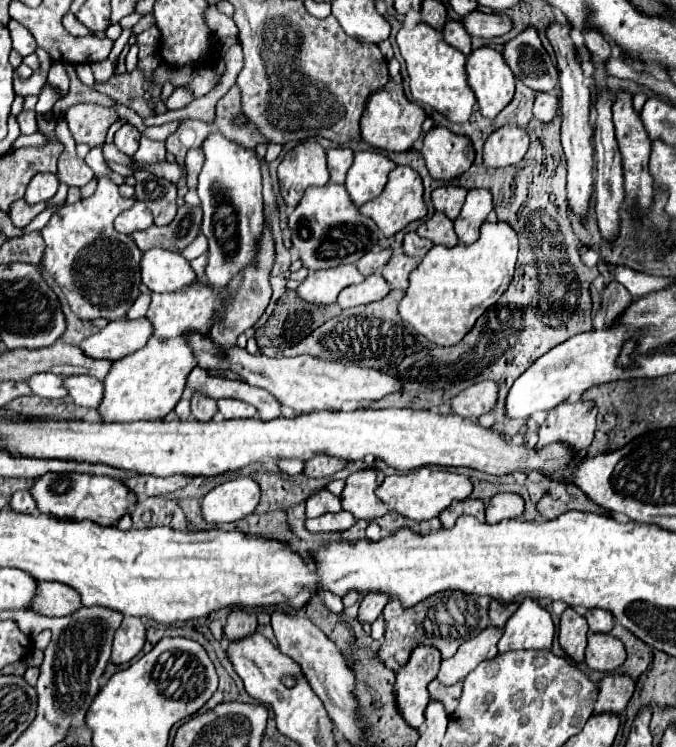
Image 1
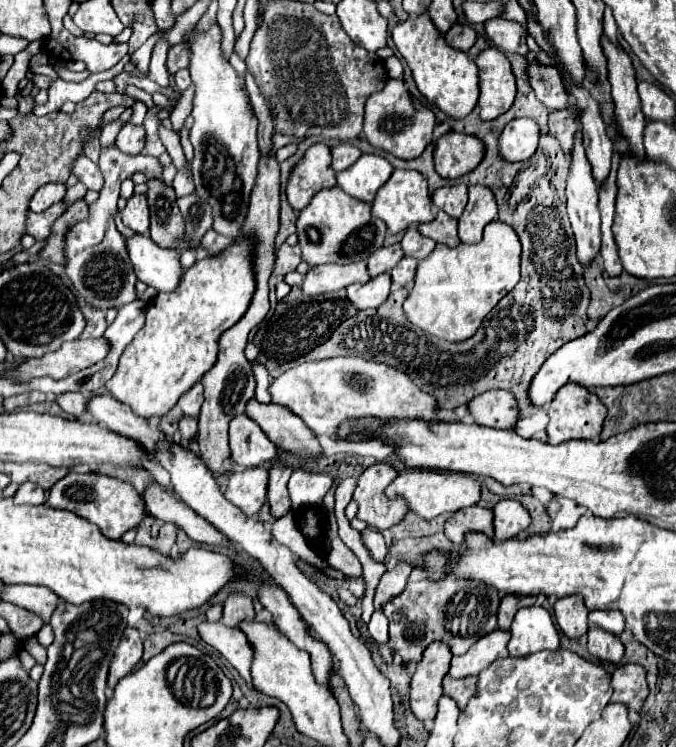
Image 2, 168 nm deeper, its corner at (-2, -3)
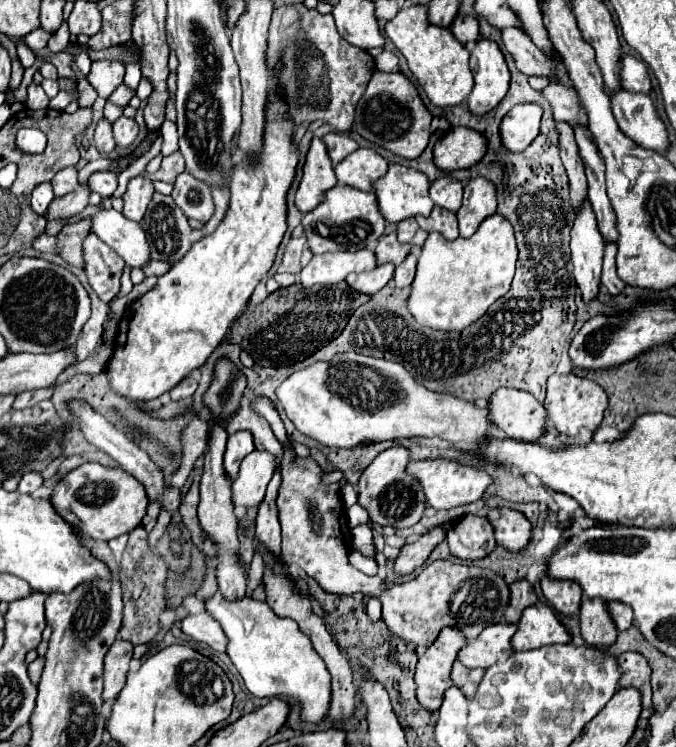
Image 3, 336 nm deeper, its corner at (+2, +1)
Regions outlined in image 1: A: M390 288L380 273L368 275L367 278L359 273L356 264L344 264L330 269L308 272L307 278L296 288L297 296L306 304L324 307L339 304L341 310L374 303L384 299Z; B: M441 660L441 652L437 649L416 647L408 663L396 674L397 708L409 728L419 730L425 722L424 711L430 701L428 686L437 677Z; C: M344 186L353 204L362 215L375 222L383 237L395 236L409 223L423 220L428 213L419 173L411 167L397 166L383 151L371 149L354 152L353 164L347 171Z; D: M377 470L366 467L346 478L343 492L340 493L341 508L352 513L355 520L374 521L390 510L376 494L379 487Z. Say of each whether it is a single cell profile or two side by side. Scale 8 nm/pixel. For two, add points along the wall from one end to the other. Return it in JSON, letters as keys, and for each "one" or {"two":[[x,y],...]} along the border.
{"A":{"two":[[365,277],[358,283],[346,286],[337,295],[336,303]]},"B":"one","C":{"two":[[398,166],[395,166],[388,173],[382,191],[375,198],[363,203],[359,208]]},"D":"one"}

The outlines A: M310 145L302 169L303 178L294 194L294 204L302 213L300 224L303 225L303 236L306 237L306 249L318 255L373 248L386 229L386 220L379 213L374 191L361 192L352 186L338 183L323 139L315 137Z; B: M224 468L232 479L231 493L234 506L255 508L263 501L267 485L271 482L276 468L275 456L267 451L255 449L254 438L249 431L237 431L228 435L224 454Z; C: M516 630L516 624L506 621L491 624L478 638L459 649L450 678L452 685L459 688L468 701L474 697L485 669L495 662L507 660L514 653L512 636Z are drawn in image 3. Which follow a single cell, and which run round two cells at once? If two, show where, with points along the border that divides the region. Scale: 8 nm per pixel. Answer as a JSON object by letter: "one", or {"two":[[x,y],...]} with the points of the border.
{"A":{"two":[[337,183],[327,189],[321,195],[321,199],[311,209],[302,213]]},"B":{"two":[[256,449],[251,451],[240,462],[238,471],[233,479]]},"C":{"two":[[456,661],[460,661],[467,667],[482,667],[484,669]]}}

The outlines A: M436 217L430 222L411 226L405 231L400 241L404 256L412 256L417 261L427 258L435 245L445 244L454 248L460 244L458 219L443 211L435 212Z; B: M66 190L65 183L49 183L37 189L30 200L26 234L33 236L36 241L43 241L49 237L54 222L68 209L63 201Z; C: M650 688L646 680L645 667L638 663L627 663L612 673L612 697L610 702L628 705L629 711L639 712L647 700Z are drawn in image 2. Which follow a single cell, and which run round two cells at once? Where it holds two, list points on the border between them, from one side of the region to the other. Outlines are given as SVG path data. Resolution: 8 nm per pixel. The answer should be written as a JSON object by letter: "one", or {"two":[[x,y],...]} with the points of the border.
{"A":{"two":[[416,225],[415,227],[422,235],[428,236],[437,242]]},"B":{"two":[[62,201],[56,201],[42,211],[30,211]]},"C":"one"}

